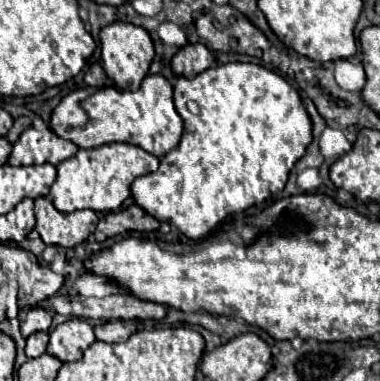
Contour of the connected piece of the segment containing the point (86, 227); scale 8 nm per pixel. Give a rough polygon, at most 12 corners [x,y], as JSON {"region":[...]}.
{"region":[[35,198],[41,240],[73,248],[95,232],[93,210],[59,212]]}

